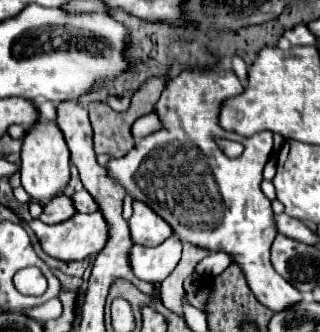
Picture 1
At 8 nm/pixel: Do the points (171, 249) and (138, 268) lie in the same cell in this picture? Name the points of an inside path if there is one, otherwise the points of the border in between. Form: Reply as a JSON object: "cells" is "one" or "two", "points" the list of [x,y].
{"cells":"one","points":[[147,259]]}

